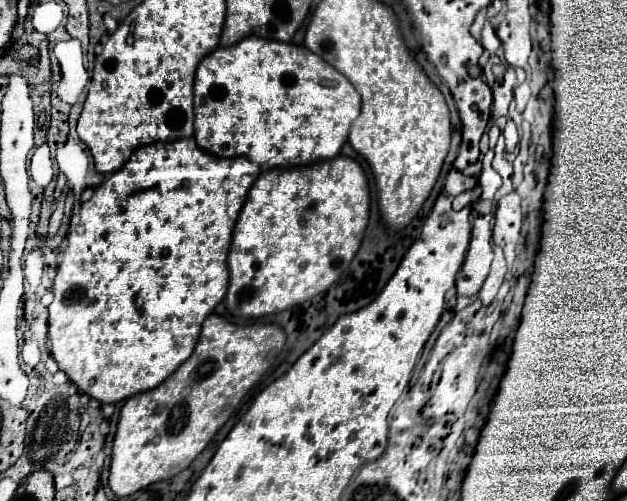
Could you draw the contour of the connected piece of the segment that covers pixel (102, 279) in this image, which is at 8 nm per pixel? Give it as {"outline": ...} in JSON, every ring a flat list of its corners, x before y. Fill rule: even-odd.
{"outline":[[183,138,179,142,155,142,151,146,139,148,131,156,131,160,123,166,123,170,111,174,95,190,93,198,81,206,81,222,77,227,72,227,69,234,69,248,65,250,63,262,57,268,57,276,53,280,53,302,49,304,49,352,59,364,59,370,67,374,67,378,79,388,81,394,87,394,101,404,115,404,127,400,139,392,157,388,185,362,187,356,191,356,193,346,199,340,203,320,225,298,229,286,229,270,225,266,227,264,225,246,231,244,235,220,259,172,261,172,259,166,255,166,255,162,249,162,247,158,221,160,211,154,203,154,203,150,195,146,193,138]]}

